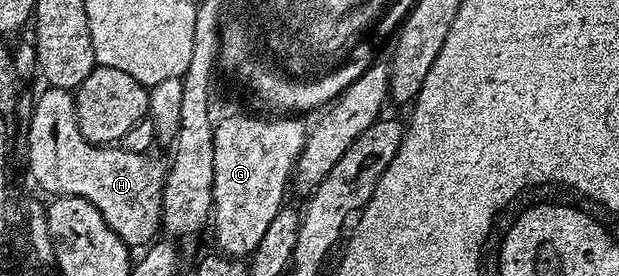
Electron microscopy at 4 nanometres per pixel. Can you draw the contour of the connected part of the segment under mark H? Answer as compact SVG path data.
M55 88L45 89L45 94L35 99L33 108L32 127L30 131L30 139L32 138L32 178L48 193L48 196L63 196L65 198L81 198L90 204L94 204L94 208L98 208L98 212L102 212L102 220L106 220L106 224L110 224L110 228L122 239L129 248L144 248L149 245L161 233L162 223L160 213L162 212L162 192L164 191L164 176L166 173L166 162L160 158L151 158L148 154L139 154L136 150L119 150L119 145L111 146L95 146L93 142L88 142L86 136L82 136L82 132L78 128L78 120L76 119L76 100L75 97L67 90L58 90Z

